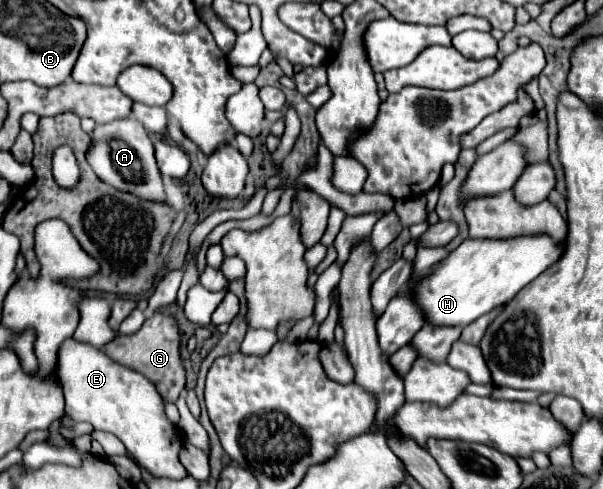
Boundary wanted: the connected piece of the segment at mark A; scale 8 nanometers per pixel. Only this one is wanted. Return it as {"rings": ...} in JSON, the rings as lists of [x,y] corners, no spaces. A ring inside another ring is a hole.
{"rings":[[[126,118],[126,120],[114,120],[104,126],[96,126],[92,134],[92,146],[86,152],[86,160],[96,172],[96,176],[102,178],[102,182],[118,190],[128,190],[132,196],[138,196],[140,200],[150,200],[160,204],[166,202],[162,174],[158,172],[152,140],[148,132],[142,128],[142,124],[138,124],[138,120]]]}

